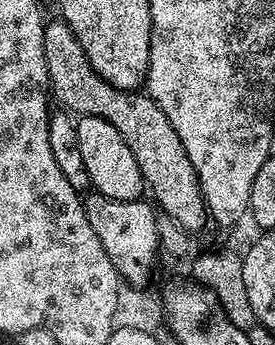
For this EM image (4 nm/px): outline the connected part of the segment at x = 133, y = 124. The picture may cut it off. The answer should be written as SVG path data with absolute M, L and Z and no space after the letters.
M62 20L54 21L48 21L43 27L45 68L49 72L54 101L56 98L58 105L72 115L97 116L102 122L108 122L113 124L113 128L117 128L119 138L125 140L129 152L133 152L133 160L149 194L151 190L150 197L162 213L171 216L188 232L208 225L207 205L201 184L197 180L197 172L189 161L189 152L185 152L185 144L181 144L181 136L177 136L173 124L169 124L169 116L165 116L165 112L157 108L150 94L113 88L113 84L101 80L101 76L97 76L97 72L89 64L69 24Z

